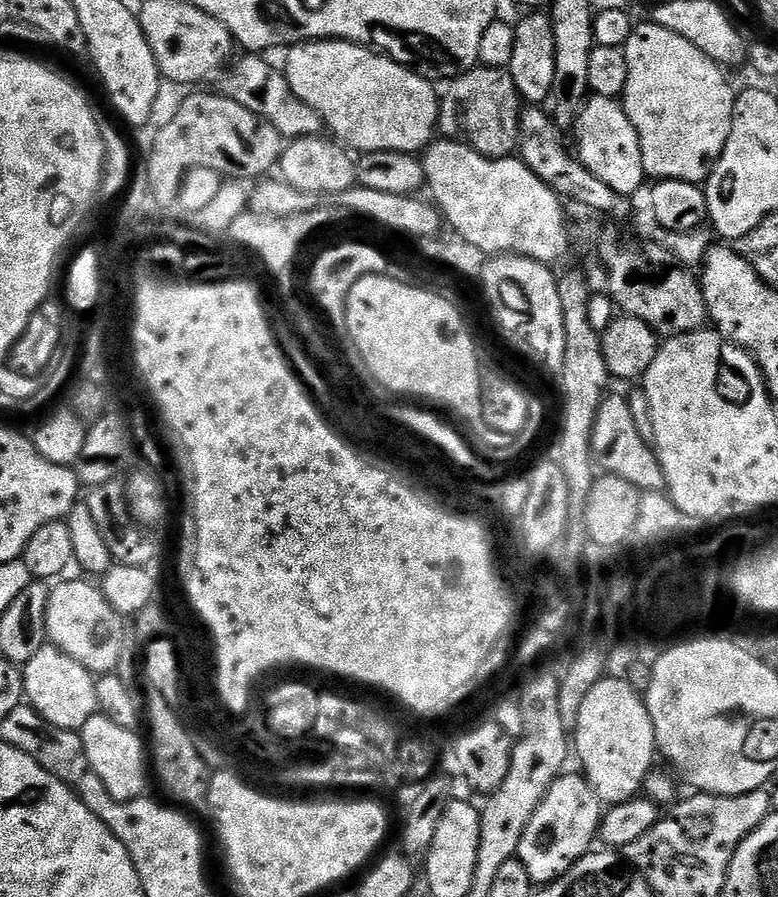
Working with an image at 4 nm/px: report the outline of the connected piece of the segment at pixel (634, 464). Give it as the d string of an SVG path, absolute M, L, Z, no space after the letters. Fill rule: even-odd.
M605 395L594 422L592 455L595 463L609 476L626 478L626 482L639 488L641 493L659 492L665 487L665 482L662 466L656 457L656 449L638 434L627 399L623 395L612 395Z

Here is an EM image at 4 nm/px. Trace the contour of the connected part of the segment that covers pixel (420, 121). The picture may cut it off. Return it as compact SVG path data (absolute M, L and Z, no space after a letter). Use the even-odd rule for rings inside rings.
M310 40L307 44L291 45L290 54L283 61L282 71L290 82L290 90L306 106L318 110L321 121L337 141L357 153L407 152L423 153L432 143L440 122L441 97L435 92L433 81L420 76L405 64L394 62L371 47L351 44L349 40Z

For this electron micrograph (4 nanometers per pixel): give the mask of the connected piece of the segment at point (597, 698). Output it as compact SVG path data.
M602 679L592 687L590 694L586 694L574 725L574 756L575 759L576 756L580 759L580 764L584 767L583 775L605 805L621 804L641 795L644 780L653 771L655 764L652 763L658 760L658 749L654 722L648 713L645 697L632 689L627 679Z

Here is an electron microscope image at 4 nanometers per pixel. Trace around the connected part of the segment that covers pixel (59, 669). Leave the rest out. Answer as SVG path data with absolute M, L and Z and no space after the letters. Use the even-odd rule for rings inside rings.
M45 646L38 650L38 654L34 654L34 658L30 658L30 662L23 665L22 671L27 703L42 718L46 718L46 722L79 730L90 717L97 715L97 677L86 666L74 662L74 658L66 655L61 648Z

